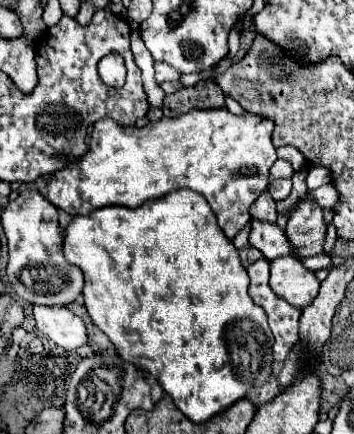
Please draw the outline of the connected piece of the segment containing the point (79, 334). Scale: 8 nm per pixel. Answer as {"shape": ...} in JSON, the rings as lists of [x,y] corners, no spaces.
{"shape":[[[33,305],[33,319],[37,329],[63,349],[73,351],[87,343],[87,331],[81,317],[65,307]]]}

